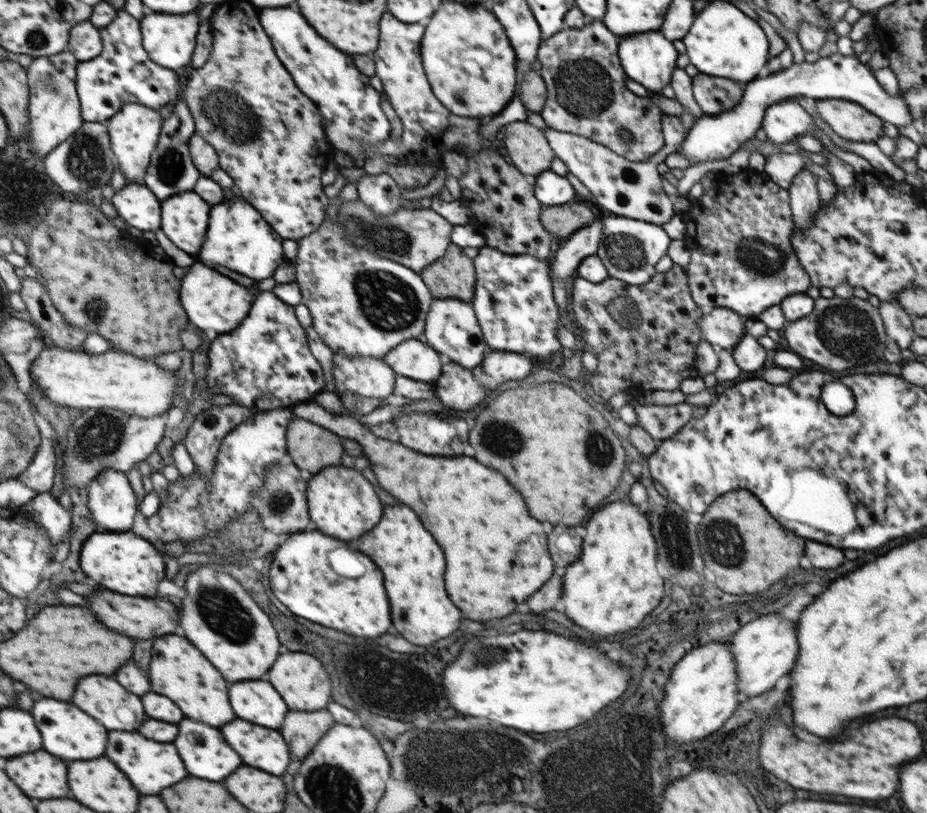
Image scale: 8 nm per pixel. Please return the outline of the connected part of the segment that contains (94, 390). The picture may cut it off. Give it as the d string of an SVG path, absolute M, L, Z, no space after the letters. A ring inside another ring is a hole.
M42 348L32 362L32 374L44 394L58 404L80 410L116 408L130 416L152 418L175 409L174 394L178 378L174 371L166 371L152 358L138 358L122 350L108 350L102 354L86 354L82 350Z

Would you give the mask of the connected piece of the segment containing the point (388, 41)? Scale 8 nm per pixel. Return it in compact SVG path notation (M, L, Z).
M386 11L380 22L380 42L372 54L376 66L376 76L382 80L383 92L394 107L403 125L403 135L399 142L387 140L378 146L365 146L363 156L367 159L382 158L384 162L399 164L420 164L443 169L444 153L450 150L468 156L481 150L496 150L503 153L501 135L492 140L481 136L484 119L461 117L448 110L432 92L423 69L420 46L426 31L425 23L406 24Z

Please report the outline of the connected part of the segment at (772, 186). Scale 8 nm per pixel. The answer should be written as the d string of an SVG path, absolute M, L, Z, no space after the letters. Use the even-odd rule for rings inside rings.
M747 169L734 174L720 173L717 184L699 200L690 201L690 209L681 216L687 227L685 244L690 251L690 263L685 274L690 294L698 306L724 307L734 310L744 319L758 318L767 308L780 305L782 299L796 293L806 293L810 276L799 266L790 237L795 228L789 193L764 172Z

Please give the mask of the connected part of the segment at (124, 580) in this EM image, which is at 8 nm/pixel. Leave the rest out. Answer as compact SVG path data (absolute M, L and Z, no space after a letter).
M133 531L93 534L83 544L80 552L80 564L84 574L94 578L108 590L130 596L148 596L154 598L158 584L164 580L164 558L146 538Z

